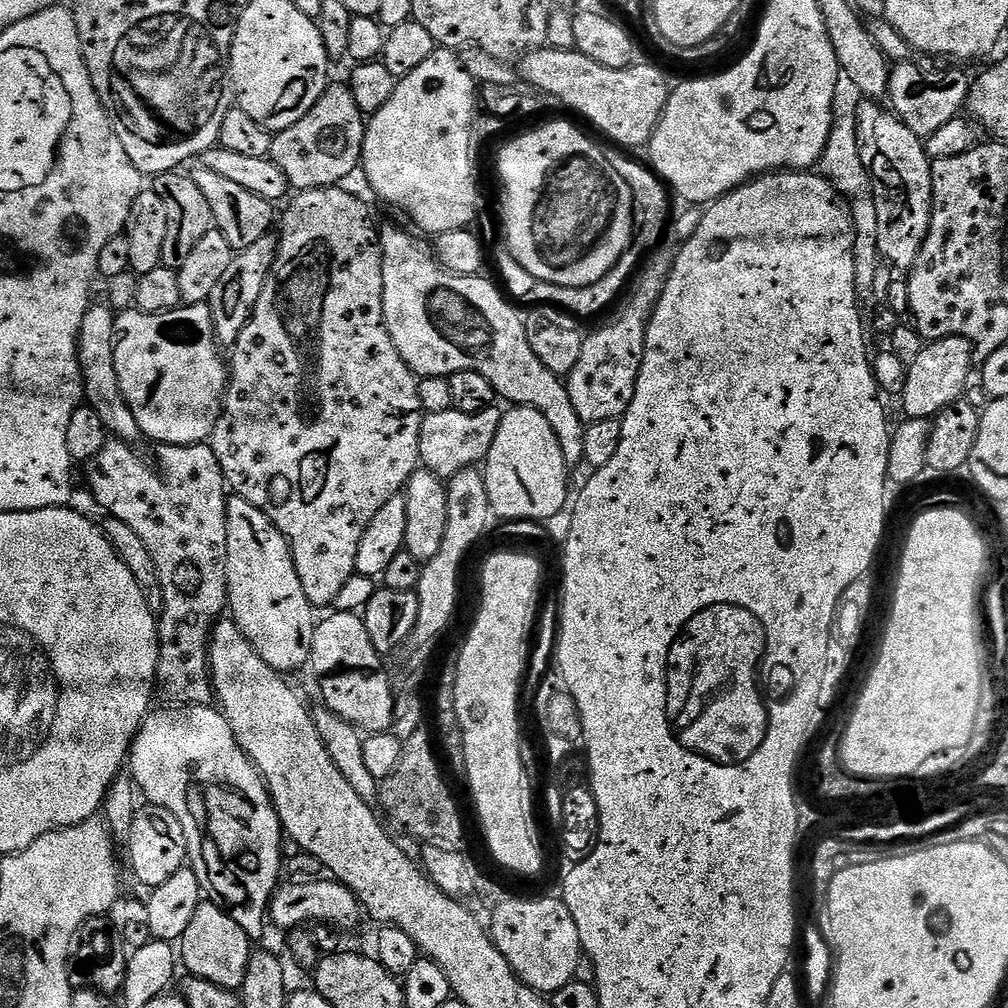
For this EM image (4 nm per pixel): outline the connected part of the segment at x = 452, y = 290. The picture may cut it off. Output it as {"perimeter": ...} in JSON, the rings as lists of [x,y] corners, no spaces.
{"perimeter":[[[388,224],[379,229],[379,234],[380,234],[380,248],[383,250],[382,254],[382,302],[384,303],[384,325],[388,328],[388,333],[390,334],[390,338],[394,342],[394,346],[398,350],[398,354],[400,355],[401,358],[406,362],[406,366],[410,366],[410,370],[414,373],[416,373],[417,377],[423,378],[425,376],[453,376],[454,374],[458,374],[462,370],[478,370],[478,374],[482,374],[487,380],[490,382],[490,386],[494,386],[494,390],[496,391],[497,397],[501,401],[503,400],[512,400],[508,401],[511,402],[513,405],[516,406],[523,406],[526,408],[533,408],[534,410],[538,410],[541,412],[541,414],[544,415],[546,418],[546,422],[550,422],[550,426],[554,430],[554,434],[558,438],[558,446],[562,446],[562,454],[564,455],[564,460],[569,464],[569,466],[578,466],[584,464],[584,430],[586,425],[582,422],[582,418],[578,418],[578,410],[574,410],[574,402],[570,402],[570,394],[568,393],[568,385],[565,383],[561,377],[555,376],[554,373],[552,373],[550,370],[546,370],[546,366],[542,366],[542,358],[538,358],[538,354],[534,354],[534,346],[530,346],[530,338],[526,334],[526,326],[524,325],[525,322],[525,317],[523,315],[519,316],[518,313],[516,313],[516,308],[517,305],[513,303],[511,299],[495,283],[494,285],[491,284],[490,281],[484,280],[485,277],[483,275],[479,276],[463,276],[462,274],[454,274],[453,272],[448,271],[448,269],[444,268],[443,265],[440,264],[439,260],[436,259],[436,253],[434,251],[433,245],[431,243],[428,244],[423,235],[417,234],[415,231],[412,232],[407,232],[406,229],[404,228],[395,228],[394,225]]]}

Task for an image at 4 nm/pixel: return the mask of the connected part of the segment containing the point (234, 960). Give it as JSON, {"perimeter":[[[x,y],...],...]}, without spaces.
{"perimeter":[[[201,902],[198,910],[194,910],[194,918],[190,918],[190,926],[186,926],[186,934],[182,934],[178,941],[178,956],[187,975],[206,978],[206,982],[214,982],[214,986],[238,990],[246,978],[246,966],[254,948],[253,945],[248,945],[251,944],[250,937],[242,930],[242,926],[238,926],[238,922],[234,922],[234,918],[229,916],[219,903],[211,903]]]}

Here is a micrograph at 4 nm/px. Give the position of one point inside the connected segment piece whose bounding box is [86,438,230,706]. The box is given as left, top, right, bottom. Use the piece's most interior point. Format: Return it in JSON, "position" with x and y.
{"position":[180,512]}

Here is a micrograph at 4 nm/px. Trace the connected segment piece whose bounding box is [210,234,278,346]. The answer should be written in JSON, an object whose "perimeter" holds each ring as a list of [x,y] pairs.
{"perimeter":[[[269,234],[258,238],[258,242],[254,242],[254,246],[239,249],[233,255],[226,274],[222,274],[222,279],[218,281],[218,286],[214,286],[210,307],[216,338],[221,345],[235,346],[238,342],[238,334],[242,334],[242,330],[248,319],[252,317],[254,306],[262,294],[262,286],[266,286],[266,278],[276,261],[277,247],[277,237]]]}

